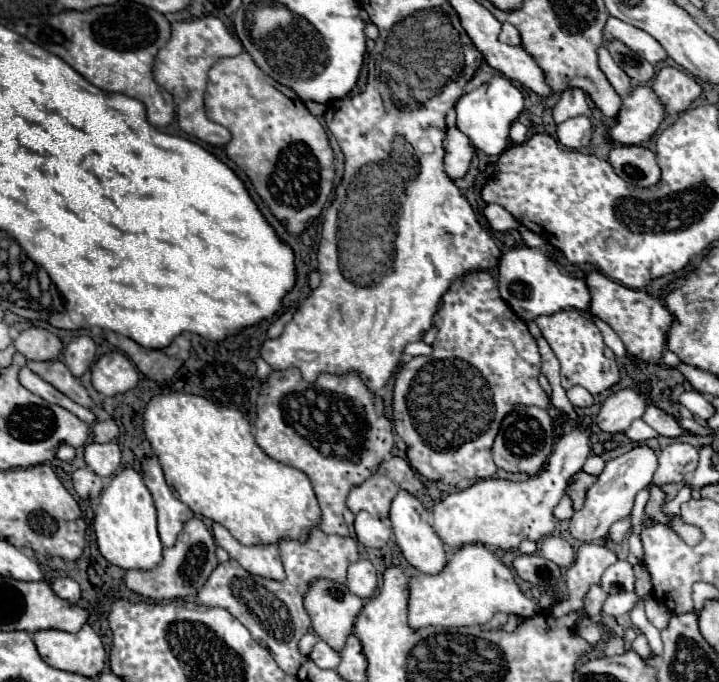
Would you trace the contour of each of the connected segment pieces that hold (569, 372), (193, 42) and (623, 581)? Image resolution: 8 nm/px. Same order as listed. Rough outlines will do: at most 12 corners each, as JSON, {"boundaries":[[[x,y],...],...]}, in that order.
{"boundaries":[[[580,310],[538,316],[564,390],[618,382],[602,332]],[[216,16],[172,24],[154,80],[176,104],[182,132],[226,146],[230,132],[208,120],[210,66],[238,54]],[[618,560],[602,574],[608,594],[634,592],[634,568]]]}

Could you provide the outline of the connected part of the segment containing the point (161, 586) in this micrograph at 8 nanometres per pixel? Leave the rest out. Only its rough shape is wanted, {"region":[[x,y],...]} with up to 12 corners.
{"region":[[184,524],[162,564],[128,570],[128,590],[148,600],[196,596],[218,566],[212,532]]}

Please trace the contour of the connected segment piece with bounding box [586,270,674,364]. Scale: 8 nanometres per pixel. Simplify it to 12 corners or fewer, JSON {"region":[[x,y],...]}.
{"region":[[592,270],[590,312],[628,356],[664,364],[664,298]]}

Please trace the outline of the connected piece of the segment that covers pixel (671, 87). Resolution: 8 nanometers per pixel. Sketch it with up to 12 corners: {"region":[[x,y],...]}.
{"region":[[664,66],[652,90],[666,114],[684,112],[700,84],[678,68]]}

